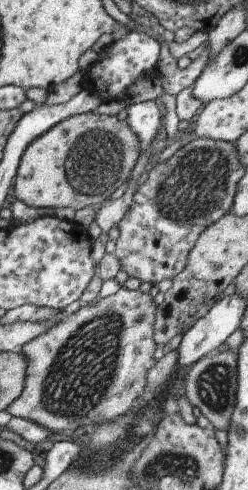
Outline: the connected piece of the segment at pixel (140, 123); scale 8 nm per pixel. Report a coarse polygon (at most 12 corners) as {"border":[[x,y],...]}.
{"border":[[155,99],[128,104],[142,152],[162,125]]}

